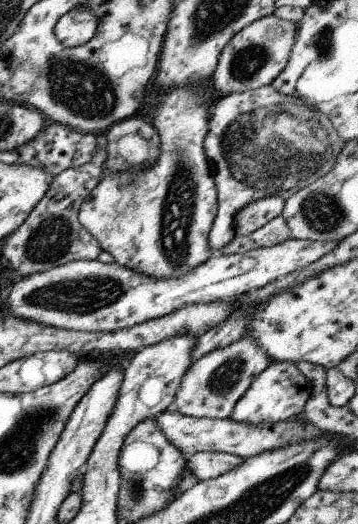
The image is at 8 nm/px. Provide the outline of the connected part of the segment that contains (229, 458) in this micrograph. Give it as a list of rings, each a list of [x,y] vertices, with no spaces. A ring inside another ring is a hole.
[[[196,452],[188,460],[185,460],[185,466],[198,481],[202,481],[216,478],[216,476],[240,466],[242,460],[244,459],[232,454]]]

